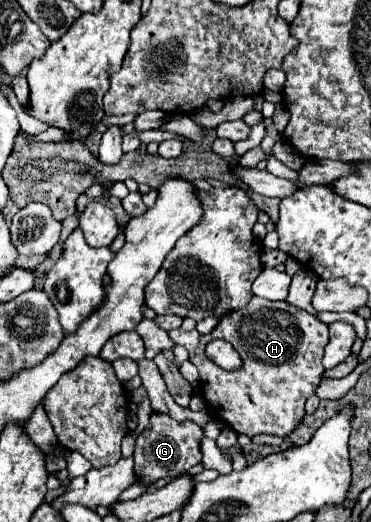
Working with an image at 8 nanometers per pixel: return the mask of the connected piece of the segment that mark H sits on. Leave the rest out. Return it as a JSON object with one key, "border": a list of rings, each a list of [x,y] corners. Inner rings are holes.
{"border":[[[253,297],[241,311],[233,311],[233,315],[225,315],[225,319],[221,319],[219,325],[213,329],[213,333],[209,333],[209,335],[201,335],[195,329],[189,333],[183,329],[173,329],[169,335],[177,345],[187,347],[189,359],[197,365],[203,397],[211,405],[211,407],[207,407],[211,417],[215,417],[215,419],[219,417],[221,421],[231,425],[237,433],[243,433],[249,437],[255,437],[261,433],[287,437],[287,435],[291,435],[291,431],[295,431],[299,427],[299,423],[305,417],[305,401],[309,399],[309,395],[315,393],[315,389],[321,383],[321,377],[325,371],[321,367],[321,355],[329,341],[327,325],[321,323],[315,315],[309,315],[307,311],[303,311],[287,301],[267,301],[261,297]],[[213,339],[225,339],[235,347],[235,351],[243,359],[243,367],[239,371],[229,373],[207,359],[205,345]]]}

